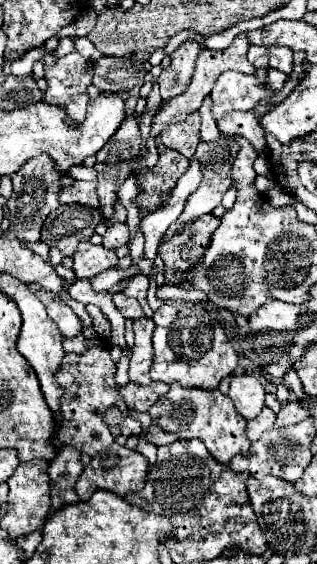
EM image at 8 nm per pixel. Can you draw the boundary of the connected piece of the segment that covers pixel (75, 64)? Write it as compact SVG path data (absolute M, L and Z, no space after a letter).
M47 52L43 62L47 80L43 102L65 108L73 120L81 122L89 104L85 90L93 78L93 64L79 52L71 52L63 58L55 58L53 52Z

